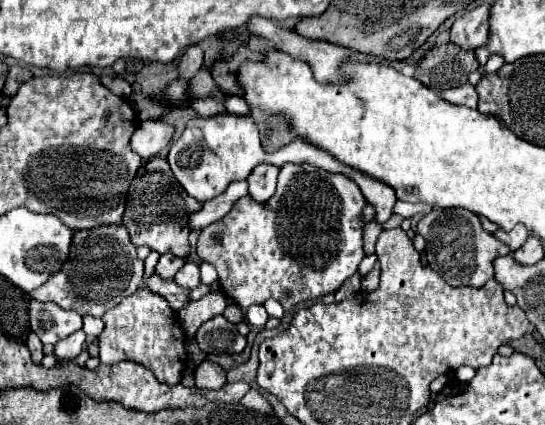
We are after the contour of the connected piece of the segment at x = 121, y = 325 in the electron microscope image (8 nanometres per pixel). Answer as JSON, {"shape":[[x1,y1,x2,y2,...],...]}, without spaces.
{"shape":[[139,287,135,295,129,295,103,315,105,329,99,335,99,349,101,349,101,363,117,363,123,359,135,359,149,367,153,375,165,385,177,385,185,371,185,333,177,319,177,313,171,309,167,299,149,291,147,287]]}

